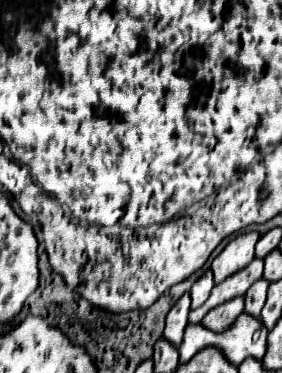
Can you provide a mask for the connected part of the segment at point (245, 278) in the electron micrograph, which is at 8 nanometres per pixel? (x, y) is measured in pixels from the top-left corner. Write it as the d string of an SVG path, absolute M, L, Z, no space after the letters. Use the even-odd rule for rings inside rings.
M255 258L247 268L235 272L235 276L229 276L227 280L223 280L221 284L217 284L213 288L211 296L207 298L207 302L201 308L189 312L189 324L201 324L203 316L209 310L213 310L217 304L223 304L227 300L243 296L249 290L251 284L255 284L257 280L261 280L261 274L263 274L263 260Z

